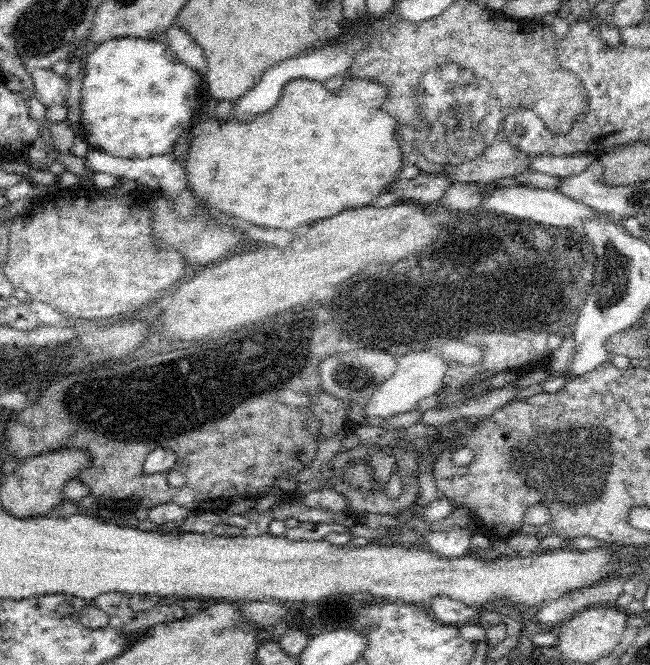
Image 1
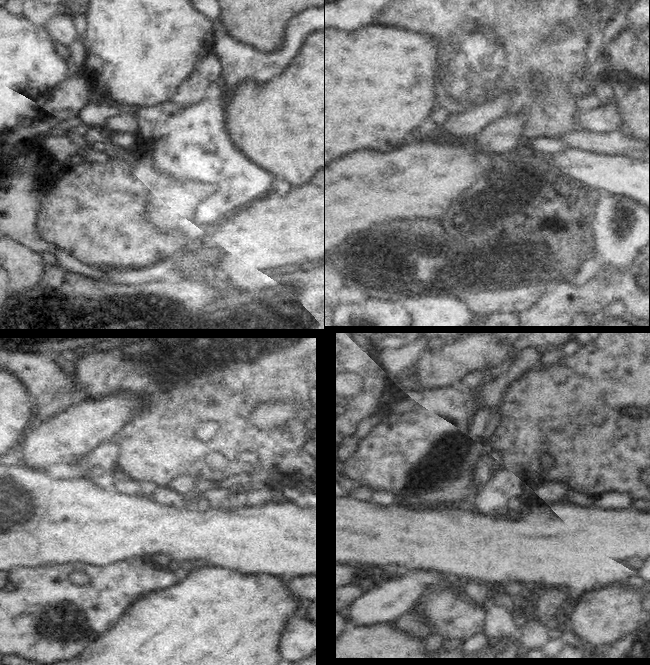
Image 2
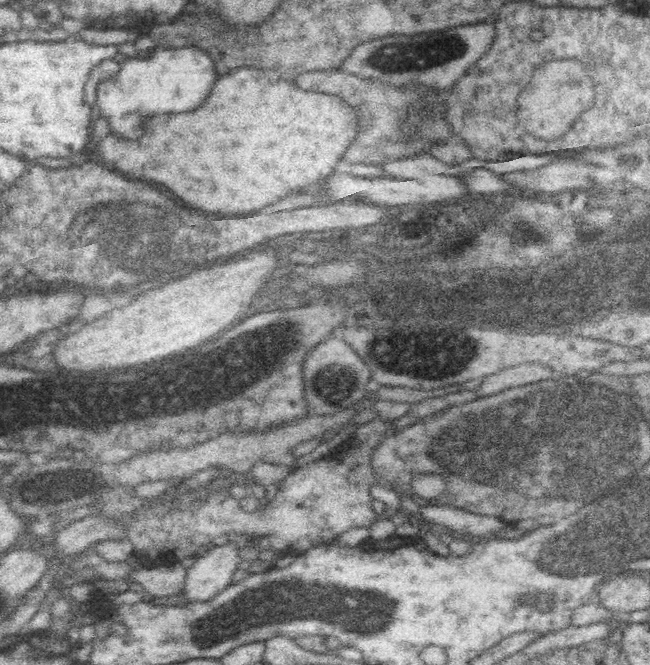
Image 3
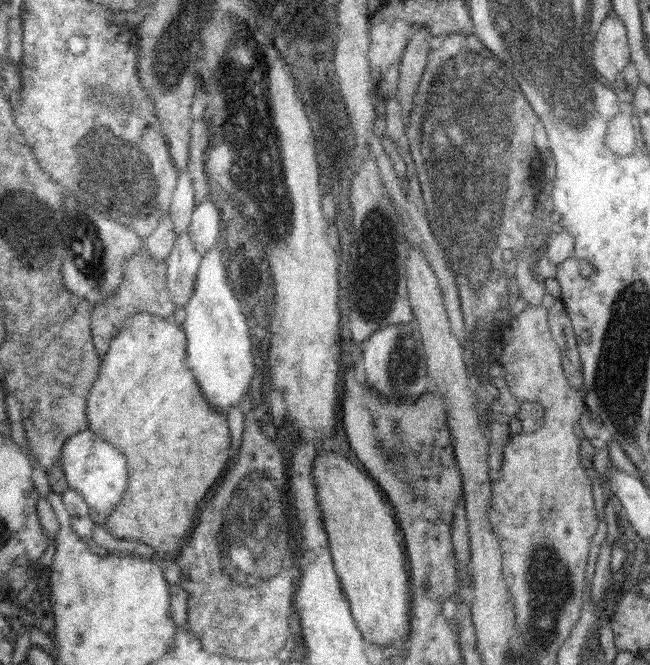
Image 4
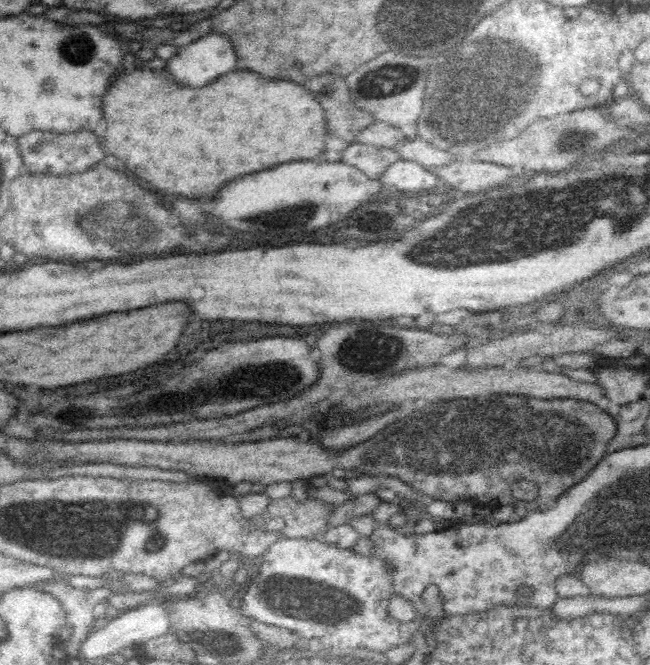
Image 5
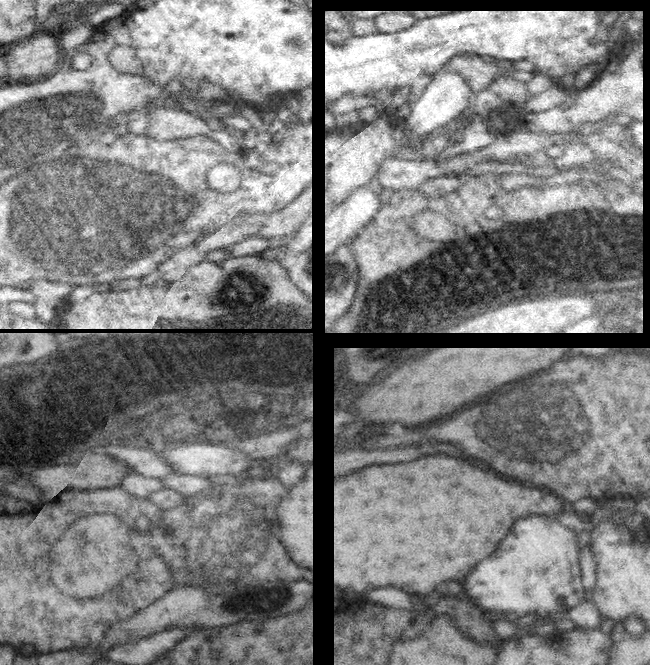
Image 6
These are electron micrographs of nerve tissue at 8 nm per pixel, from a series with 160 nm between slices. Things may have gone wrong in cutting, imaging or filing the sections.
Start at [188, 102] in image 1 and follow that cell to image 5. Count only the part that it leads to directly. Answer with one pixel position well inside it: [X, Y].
[198, 66]

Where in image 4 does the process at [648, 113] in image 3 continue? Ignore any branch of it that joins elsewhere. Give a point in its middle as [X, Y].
[119, 162]

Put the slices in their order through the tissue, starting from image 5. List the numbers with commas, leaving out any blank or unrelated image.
5, 4, 3, 6, 1, 2

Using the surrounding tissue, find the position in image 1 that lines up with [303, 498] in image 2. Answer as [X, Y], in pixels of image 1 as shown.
[294, 527]

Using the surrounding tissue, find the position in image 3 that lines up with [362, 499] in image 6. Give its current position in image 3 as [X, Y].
[307, 172]

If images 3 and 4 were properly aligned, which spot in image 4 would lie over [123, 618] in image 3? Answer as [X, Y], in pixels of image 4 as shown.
[644, 552]

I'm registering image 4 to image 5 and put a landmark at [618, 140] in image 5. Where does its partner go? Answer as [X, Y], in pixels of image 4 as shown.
[162, 44]

